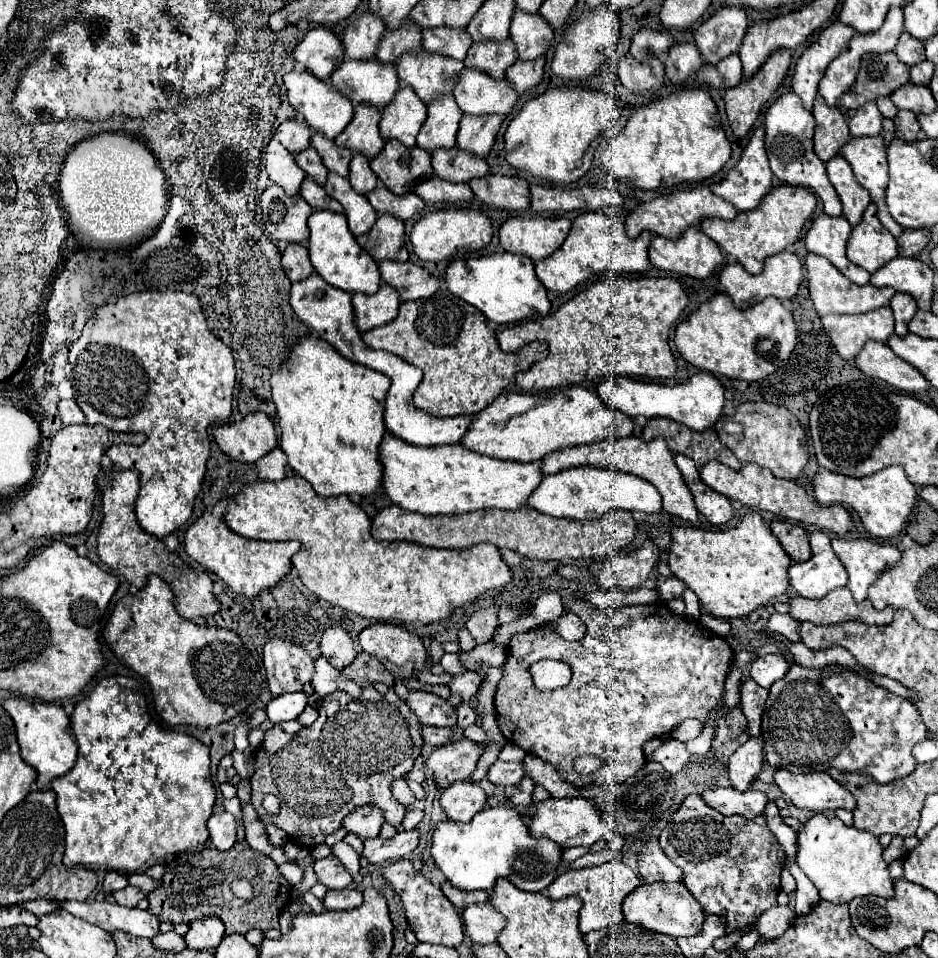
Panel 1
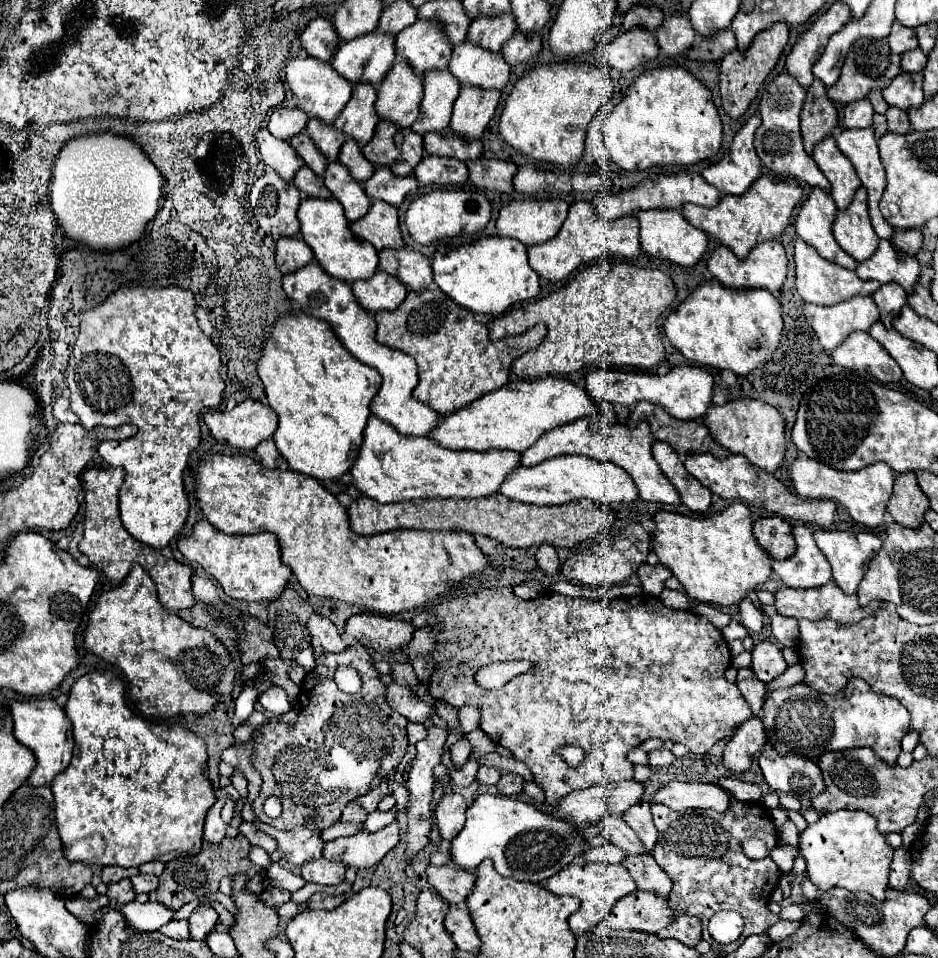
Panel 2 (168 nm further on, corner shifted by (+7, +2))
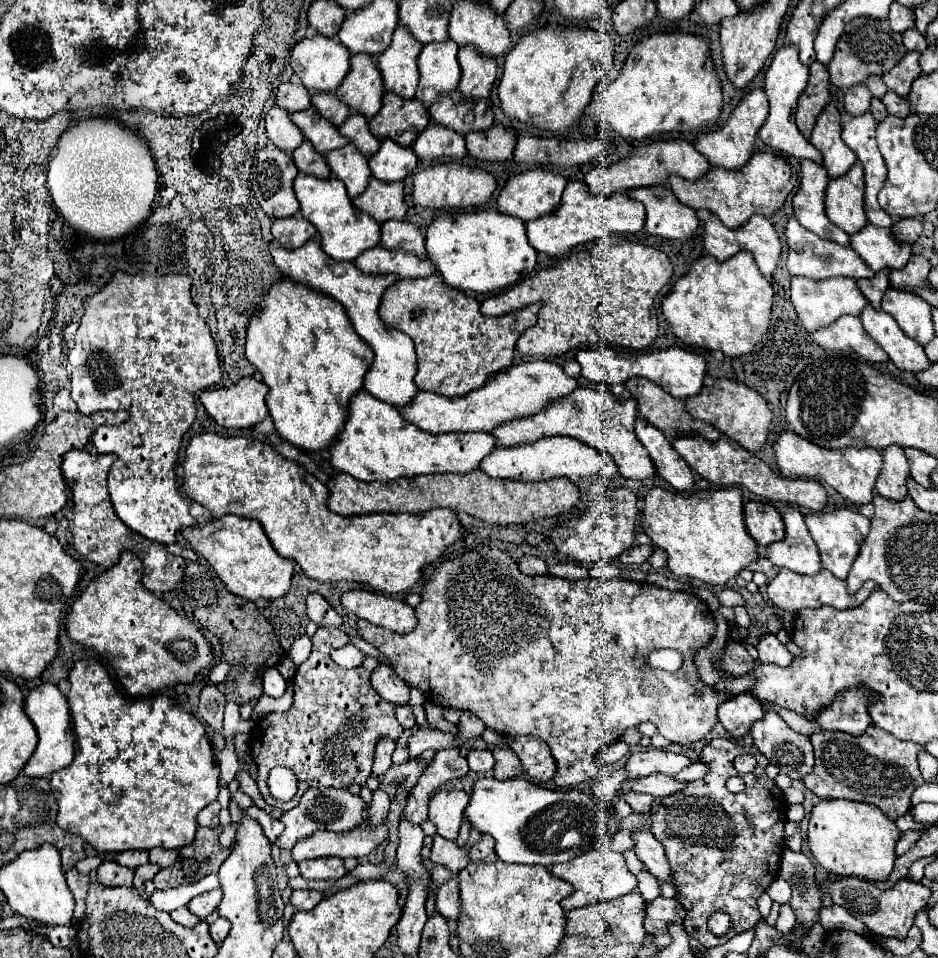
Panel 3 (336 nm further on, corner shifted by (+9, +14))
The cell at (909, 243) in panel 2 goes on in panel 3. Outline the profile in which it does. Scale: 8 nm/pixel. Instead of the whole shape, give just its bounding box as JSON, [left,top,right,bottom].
[892,218,922,244]

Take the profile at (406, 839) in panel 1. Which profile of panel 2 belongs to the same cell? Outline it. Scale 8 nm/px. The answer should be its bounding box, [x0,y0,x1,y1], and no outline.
[322,822,400,868]

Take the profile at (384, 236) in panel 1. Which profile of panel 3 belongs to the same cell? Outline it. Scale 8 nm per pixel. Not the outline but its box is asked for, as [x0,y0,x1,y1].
[352,178,406,224]

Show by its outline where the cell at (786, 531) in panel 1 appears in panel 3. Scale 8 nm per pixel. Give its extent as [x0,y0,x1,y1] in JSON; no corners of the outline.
[744,502,784,548]

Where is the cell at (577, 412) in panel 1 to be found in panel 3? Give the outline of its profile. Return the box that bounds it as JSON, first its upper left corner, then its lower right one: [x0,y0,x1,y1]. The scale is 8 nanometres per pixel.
[402,360,578,434]

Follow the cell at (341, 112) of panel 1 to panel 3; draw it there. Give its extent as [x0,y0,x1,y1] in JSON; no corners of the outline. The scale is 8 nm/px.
[290,34,350,94]

